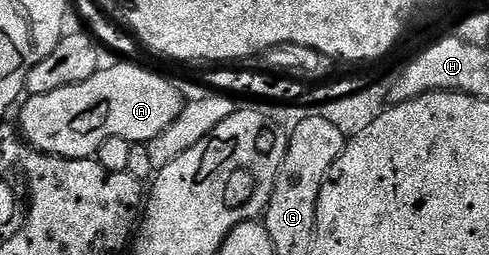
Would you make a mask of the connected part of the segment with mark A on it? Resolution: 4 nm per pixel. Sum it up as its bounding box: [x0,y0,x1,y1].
[20,61,186,159]

